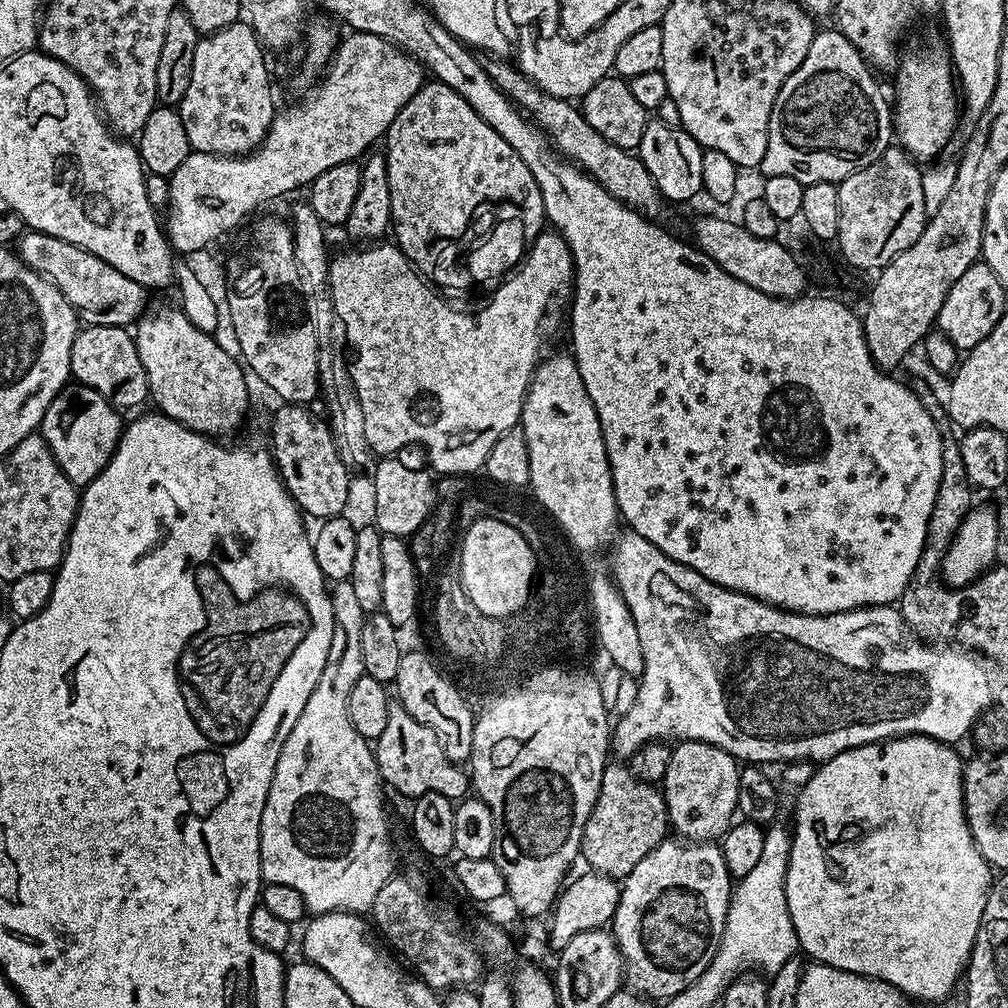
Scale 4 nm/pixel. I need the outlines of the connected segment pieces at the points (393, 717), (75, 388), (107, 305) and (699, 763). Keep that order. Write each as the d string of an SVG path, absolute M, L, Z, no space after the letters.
M398 702L390 706L390 719L386 722L386 730L374 742L376 765L380 771L380 779L396 792L407 798L415 798L427 792L437 792L453 802L459 802L469 795L470 776L461 765L450 762L446 758L442 746L438 746L438 738L434 738L434 730L428 724L418 722Z
M73 383L71 386L66 386L56 395L54 402L50 402L38 432L48 443L48 449L54 454L54 458L66 474L66 478L70 478L70 482L76 485L77 489L82 490L86 487L110 462L110 458L120 441L122 431L120 416L121 413L113 408L106 398L102 398L102 394L98 394L98 390L88 388L84 384Z
M31 230L19 237L19 244L20 261L49 280L62 294L62 298L70 302L77 317L85 325L128 326L139 320L149 307L149 289L126 278L126 274L118 274L110 262L102 262L102 258L90 254L90 250L82 246L74 246L70 242L62 242L62 238Z
M701 740L679 741L672 748L670 766L666 766L662 781L671 831L685 842L719 841L737 815L740 770L736 757L718 746Z

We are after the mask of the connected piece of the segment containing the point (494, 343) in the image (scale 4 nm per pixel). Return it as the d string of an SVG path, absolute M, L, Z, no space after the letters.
M555 230L541 231L540 235L532 241L524 259L516 265L511 275L487 297L489 300L485 308L480 308L477 312L459 312L458 309L451 308L443 300L445 297L412 267L412 263L404 257L401 248L396 247L392 242L384 243L372 242L367 246L357 247L360 248L357 252L344 252L337 260L335 257L328 265L330 294L334 302L336 319L342 329L343 339L345 336L349 346L352 347L350 383L362 410L365 441L369 449L373 453L376 451L377 457L380 458L400 454L407 444L421 444L425 454L428 455L429 462L432 463L431 471L436 474L463 477L464 472L476 472L479 468L481 471L487 465L490 450L494 450L494 442L498 442L498 438L502 438L502 434L506 434L520 424L520 412L524 409L524 396L528 392L528 383L532 380L532 375L536 373L536 365L542 359L540 351L544 348L544 339L556 328L556 320L552 316L558 315L563 308L565 311L570 300L570 285L574 280L572 252L559 232Z

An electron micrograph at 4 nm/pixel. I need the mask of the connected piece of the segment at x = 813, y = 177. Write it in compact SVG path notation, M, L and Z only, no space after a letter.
M839 30L831 31L817 31L810 42L810 50L806 50L806 58L802 58L798 70L794 70L778 90L768 123L766 154L759 166L765 177L790 174L790 178L798 178L798 182L806 186L823 180L839 182L860 168L870 166L870 162L893 143L894 112L889 97L887 100L883 90L876 85L868 61Z

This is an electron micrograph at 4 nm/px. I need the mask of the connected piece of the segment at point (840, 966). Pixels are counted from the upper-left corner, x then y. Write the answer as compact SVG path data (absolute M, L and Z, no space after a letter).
M895 736L892 740L881 740L879 744L851 748L823 761L807 784L799 785L796 828L792 832L790 862L786 870L786 906L798 934L799 951L805 957L812 956L808 958L817 964L829 964L838 970L881 980L905 997L913 996L916 1000L944 1000L951 994L972 954L978 926L982 922L982 910L986 910L988 891L994 883L993 869L986 858L982 858L964 817L964 764L956 750L929 736Z

